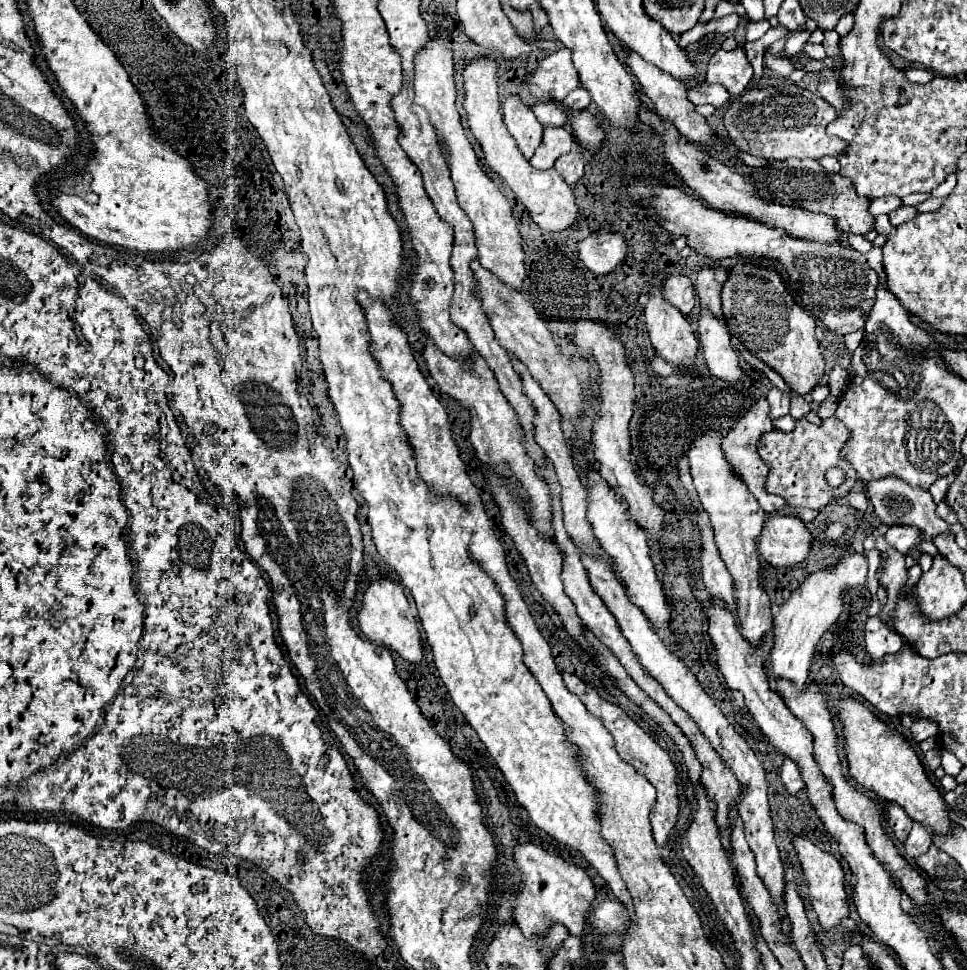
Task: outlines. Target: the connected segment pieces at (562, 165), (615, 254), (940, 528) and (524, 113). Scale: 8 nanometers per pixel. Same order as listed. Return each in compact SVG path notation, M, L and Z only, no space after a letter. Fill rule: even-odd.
M568 152L560 160L556 160L554 168L564 176L564 180L568 184L574 184L584 174L584 160L582 160L582 156L578 152Z
M618 232L590 234L578 246L580 260L594 274L614 272L626 260L626 254L628 254L626 240Z
M880 478L880 480L872 480L864 486L864 492L870 500L870 504L874 506L874 512L876 516L880 518L880 522L888 524L888 526L894 526L894 524L904 524L904 526L916 526L920 528L920 538L924 542L934 542L936 536L940 534L950 534L950 526L938 518L934 514L934 500L932 496L928 494L928 490L922 490L922 488L912 488L908 486L904 480L898 480L898 478Z
M516 94L506 96L502 110L504 110L504 124L508 132L516 140L522 154L530 160L536 146L542 140L542 124L536 120L534 112Z

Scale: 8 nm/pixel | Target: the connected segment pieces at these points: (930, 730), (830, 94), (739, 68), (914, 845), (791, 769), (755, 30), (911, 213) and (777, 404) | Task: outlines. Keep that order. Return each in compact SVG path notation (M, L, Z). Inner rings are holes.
M927 719L916 720L910 730L914 740L918 743L930 737L936 737L939 735L938 724Z
M822 70L820 86L818 86L820 96L830 103L836 110L844 110L848 107L848 101L840 86L834 82L834 72L832 70Z
M736 46L734 50L718 50L708 62L706 82L722 84L732 96L738 96L746 90L752 80L752 66L748 62L744 46Z
M914 822L912 830L910 830L910 836L906 838L904 842L904 850L906 850L906 856L910 858L916 858L920 854L924 854L932 844L932 834L918 822Z
M786 756L782 762L782 774L780 776L782 776L782 782L790 794L796 794L798 790L804 788L804 780L800 776L800 766L794 760L788 760Z
M762 20L760 22L750 22L746 27L745 39L747 42L755 41L761 38L770 28L768 20Z
M900 206L896 212L890 212L890 222L892 222L892 226L900 226L900 224L904 224L904 222L916 218L916 216L918 216L916 208L912 208L912 206Z
M772 388L768 392L768 402L770 402L770 418L772 420L786 416L790 410L790 396L782 394L778 388Z

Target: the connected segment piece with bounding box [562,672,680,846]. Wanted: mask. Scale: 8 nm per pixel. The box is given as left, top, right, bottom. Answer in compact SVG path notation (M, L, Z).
M562 672L562 676L564 676L564 684L568 686L568 690L574 692L574 694L582 700L582 704L586 706L586 710L588 710L592 716L600 718L602 724L604 724L604 728L612 734L612 738L614 738L614 748L616 748L616 752L620 752L620 758L624 758L626 762L634 764L634 768L636 768L640 774L644 774L644 776L648 778L648 782L656 788L656 792L658 792L658 794L656 794L658 802L656 802L656 806L654 806L654 810L652 810L652 816L650 816L650 818L652 818L652 830L654 830L654 840L656 840L656 844L658 844L658 846L666 846L668 840L670 840L672 828L676 826L678 812L680 812L678 782L676 782L678 772L676 772L676 766L674 766L672 758L668 756L666 750L662 750L662 748L658 746L658 742L656 742L650 734L646 734L632 718L628 718L626 712L620 710L620 706L616 706L616 704L612 704L612 702L600 698L600 694L598 694L592 686L584 684L578 676L568 674L568 672Z

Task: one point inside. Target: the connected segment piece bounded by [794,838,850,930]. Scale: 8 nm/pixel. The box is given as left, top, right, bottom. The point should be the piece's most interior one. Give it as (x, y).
(825, 875)

